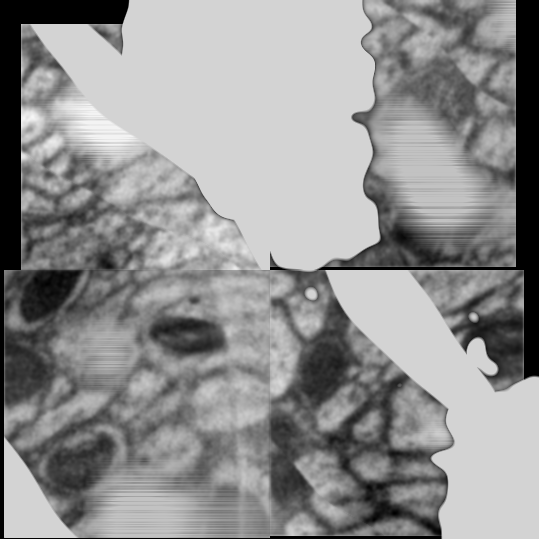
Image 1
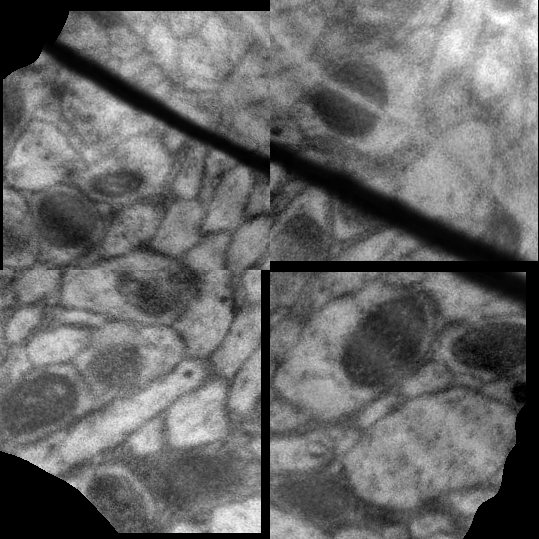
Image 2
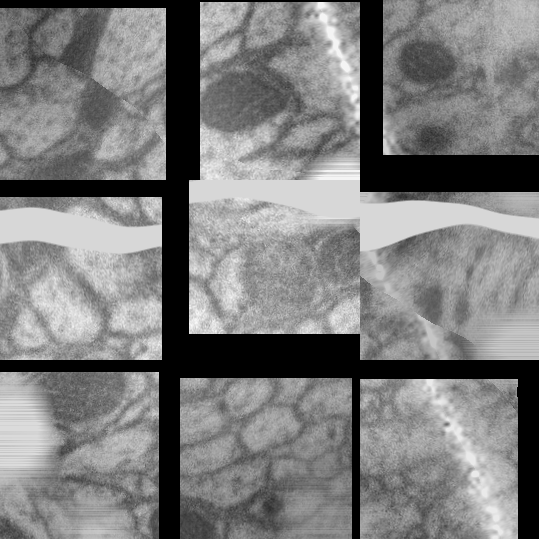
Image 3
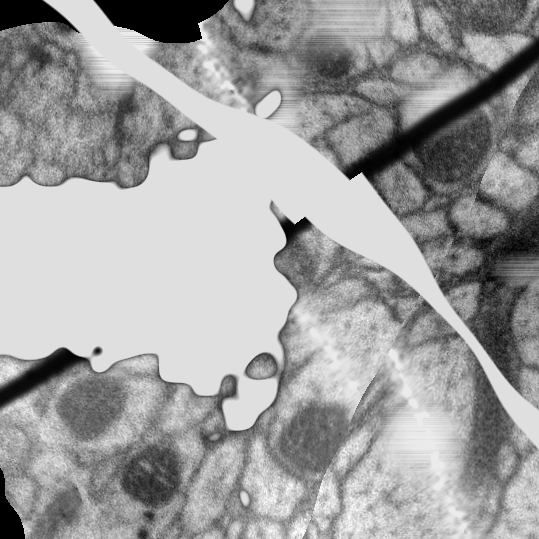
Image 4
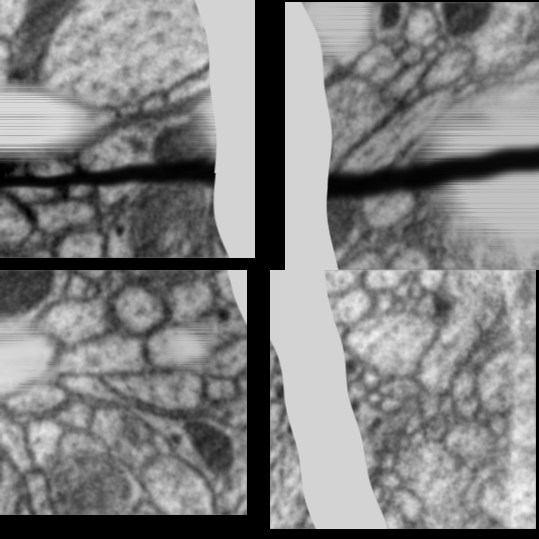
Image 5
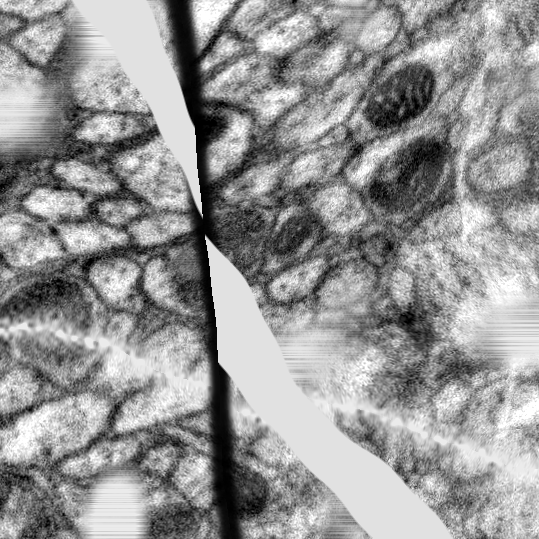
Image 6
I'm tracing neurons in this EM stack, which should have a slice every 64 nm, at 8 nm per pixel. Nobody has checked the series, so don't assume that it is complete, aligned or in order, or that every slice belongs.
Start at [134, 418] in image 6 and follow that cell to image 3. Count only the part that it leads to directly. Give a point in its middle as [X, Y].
[217, 453]

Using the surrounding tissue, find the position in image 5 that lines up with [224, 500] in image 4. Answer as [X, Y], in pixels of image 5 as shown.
[409, 108]

